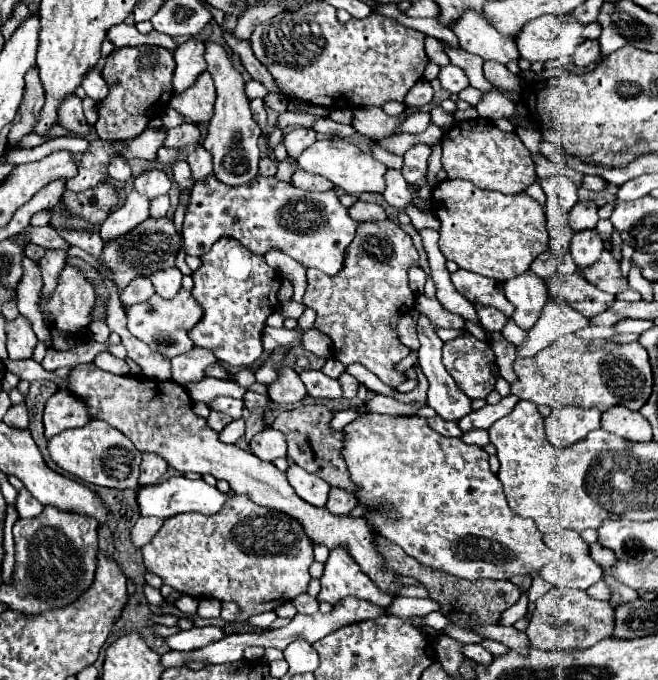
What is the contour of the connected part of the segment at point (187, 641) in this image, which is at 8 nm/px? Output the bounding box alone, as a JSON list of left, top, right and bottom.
[166,627,226,651]

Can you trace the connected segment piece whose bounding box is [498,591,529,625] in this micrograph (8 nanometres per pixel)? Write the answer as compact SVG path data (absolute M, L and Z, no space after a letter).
M524 591L522 597L518 599L518 603L514 607L510 607L506 613L502 613L502 617L498 619L498 625L514 625L518 619L522 619L528 611L528 592Z

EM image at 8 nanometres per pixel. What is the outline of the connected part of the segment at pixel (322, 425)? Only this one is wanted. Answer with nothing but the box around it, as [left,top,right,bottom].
[272,402,354,491]

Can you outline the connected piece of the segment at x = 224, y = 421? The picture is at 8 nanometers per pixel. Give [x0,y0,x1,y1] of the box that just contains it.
[206,411,232,431]

